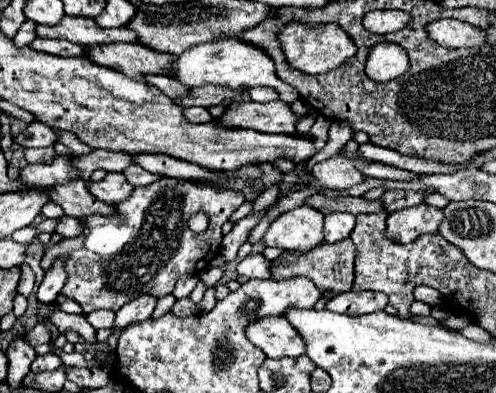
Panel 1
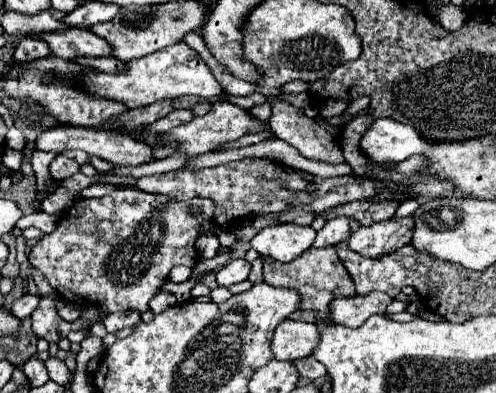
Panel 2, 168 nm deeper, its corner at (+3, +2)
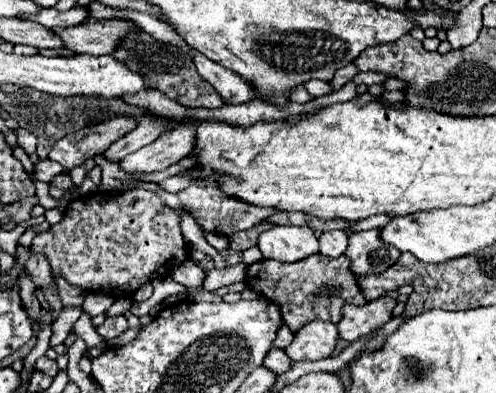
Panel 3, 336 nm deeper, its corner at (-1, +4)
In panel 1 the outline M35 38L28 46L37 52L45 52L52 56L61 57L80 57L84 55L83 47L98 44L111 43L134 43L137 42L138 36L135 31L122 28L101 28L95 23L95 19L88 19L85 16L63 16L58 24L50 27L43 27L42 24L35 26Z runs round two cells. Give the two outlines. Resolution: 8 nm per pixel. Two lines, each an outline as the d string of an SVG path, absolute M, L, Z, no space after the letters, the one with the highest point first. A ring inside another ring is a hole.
M63 16L58 24L43 27L35 26L37 38L69 40L81 47L111 43L134 43L138 36L135 31L122 28L101 28L95 19L85 16Z
M35 38L28 46L37 52L45 52L52 56L80 57L84 55L83 47L69 40Z

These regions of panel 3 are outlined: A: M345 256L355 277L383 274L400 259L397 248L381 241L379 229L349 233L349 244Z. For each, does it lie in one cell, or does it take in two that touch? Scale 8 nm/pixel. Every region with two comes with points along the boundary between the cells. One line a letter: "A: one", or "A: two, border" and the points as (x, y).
A: one

